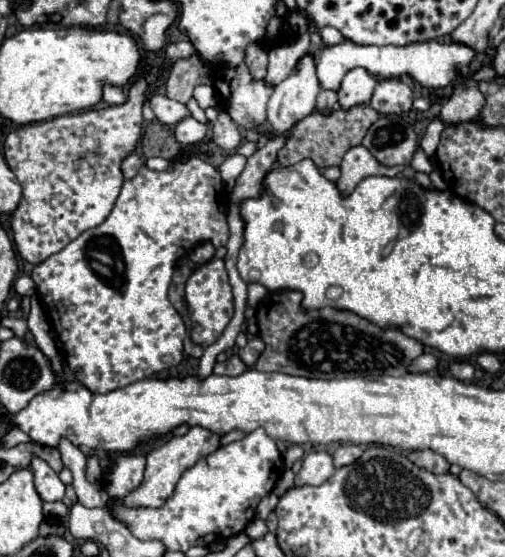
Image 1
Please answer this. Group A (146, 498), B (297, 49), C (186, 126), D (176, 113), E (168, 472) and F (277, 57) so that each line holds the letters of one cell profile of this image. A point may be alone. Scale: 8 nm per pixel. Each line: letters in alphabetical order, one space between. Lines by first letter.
A E
B F
C
D

